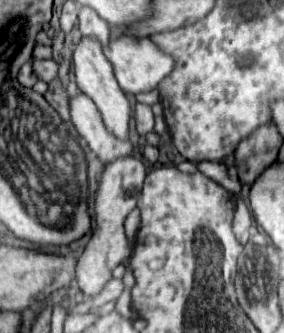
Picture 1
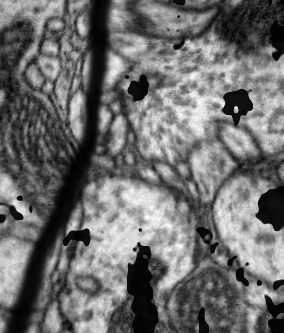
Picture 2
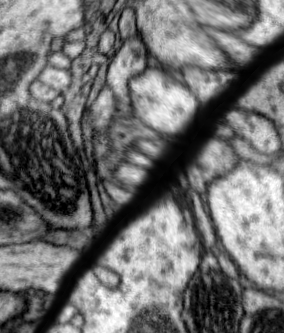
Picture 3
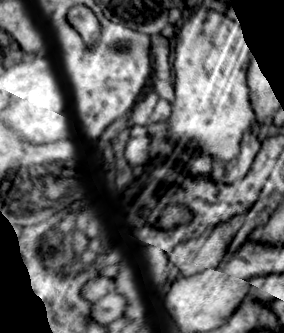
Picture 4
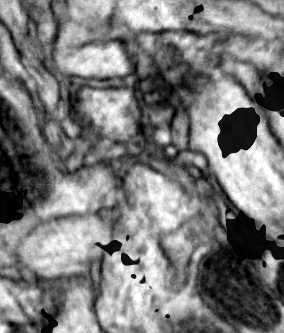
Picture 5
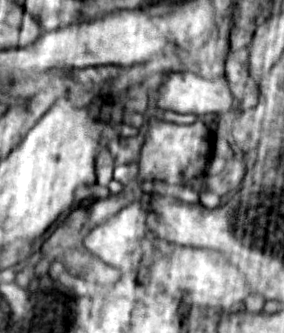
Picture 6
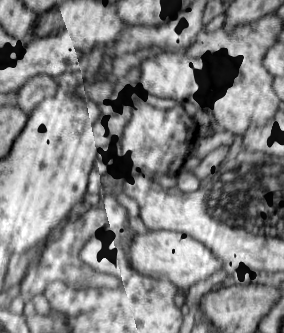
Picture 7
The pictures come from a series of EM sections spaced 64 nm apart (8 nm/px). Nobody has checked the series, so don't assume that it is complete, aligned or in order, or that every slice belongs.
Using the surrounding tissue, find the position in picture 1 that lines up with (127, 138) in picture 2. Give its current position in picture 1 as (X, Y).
(166, 138)

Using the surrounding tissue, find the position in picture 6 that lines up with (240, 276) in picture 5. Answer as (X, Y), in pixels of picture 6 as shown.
(43, 308)

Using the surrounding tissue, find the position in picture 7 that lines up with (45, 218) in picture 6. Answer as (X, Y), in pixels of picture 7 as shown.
(36, 234)

